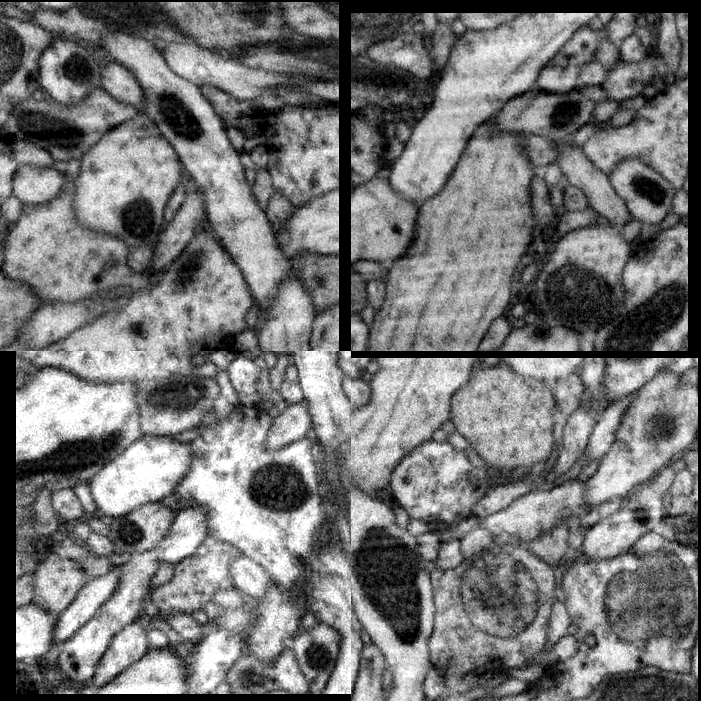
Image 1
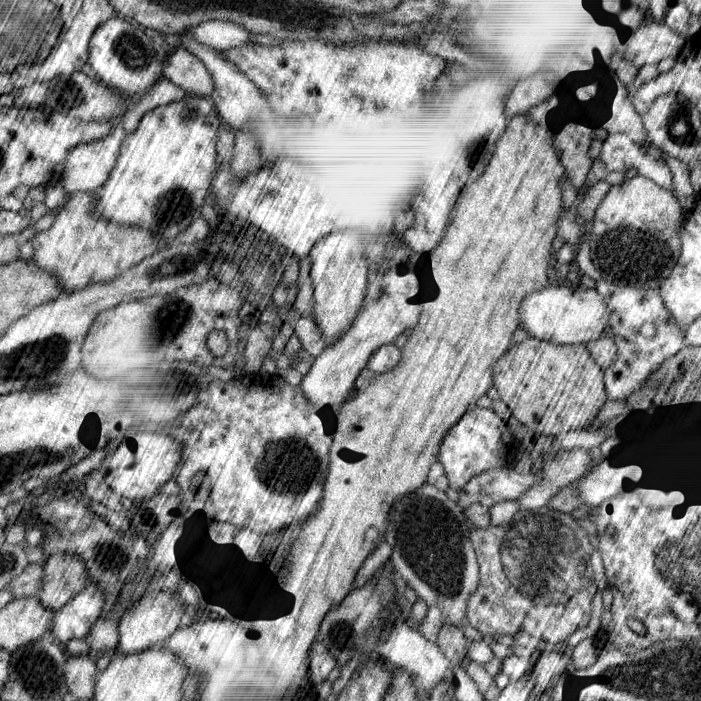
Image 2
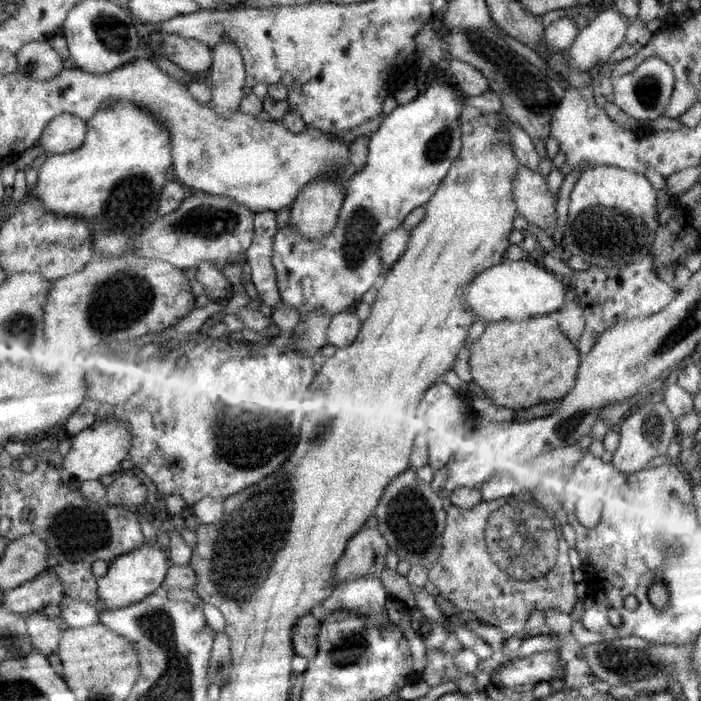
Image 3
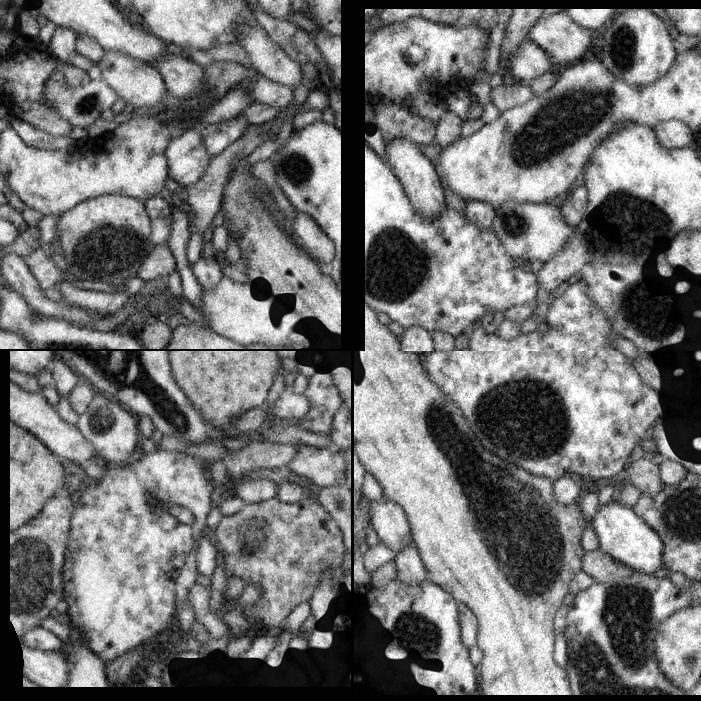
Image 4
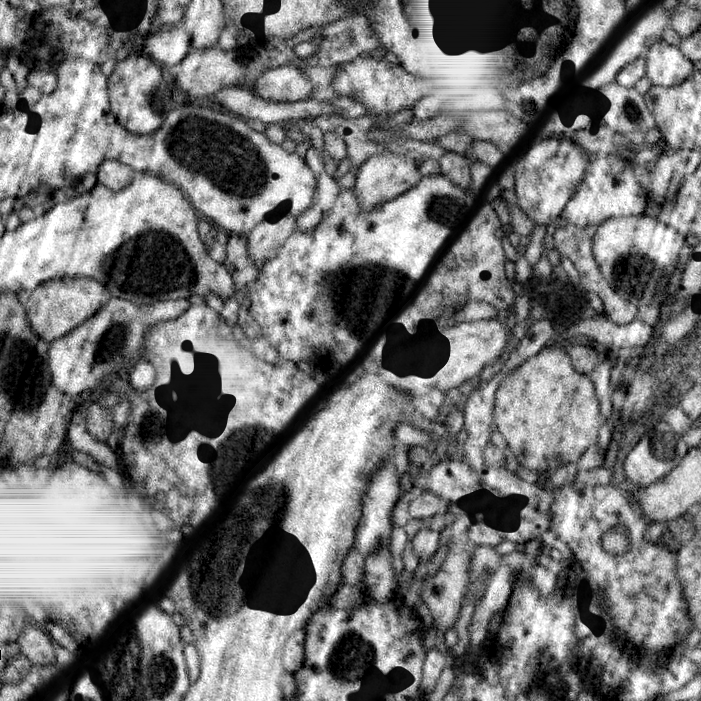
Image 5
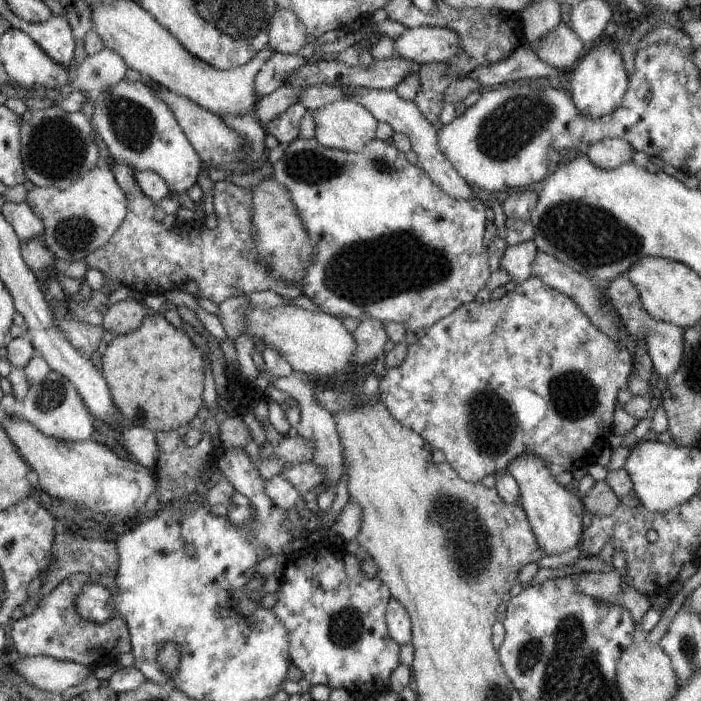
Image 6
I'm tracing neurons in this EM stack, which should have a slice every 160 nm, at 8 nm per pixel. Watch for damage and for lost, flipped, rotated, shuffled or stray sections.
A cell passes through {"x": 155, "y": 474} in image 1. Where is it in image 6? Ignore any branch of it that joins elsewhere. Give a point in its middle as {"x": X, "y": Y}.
{"x": 662, "y": 476}

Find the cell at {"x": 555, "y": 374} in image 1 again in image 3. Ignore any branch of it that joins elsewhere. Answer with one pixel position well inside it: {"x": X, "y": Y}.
{"x": 518, "y": 291}

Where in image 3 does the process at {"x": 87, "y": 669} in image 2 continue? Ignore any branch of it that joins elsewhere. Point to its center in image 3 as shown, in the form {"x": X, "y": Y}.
{"x": 46, "y": 634}

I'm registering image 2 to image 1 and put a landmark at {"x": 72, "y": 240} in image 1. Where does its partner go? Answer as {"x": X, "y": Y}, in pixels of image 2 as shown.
{"x": 119, "y": 213}

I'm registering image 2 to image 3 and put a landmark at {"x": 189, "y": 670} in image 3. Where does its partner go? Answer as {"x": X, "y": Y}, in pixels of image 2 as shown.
{"x": 214, "y": 697}

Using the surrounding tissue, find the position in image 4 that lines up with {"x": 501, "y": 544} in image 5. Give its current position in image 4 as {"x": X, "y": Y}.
{"x": 269, "y": 505}

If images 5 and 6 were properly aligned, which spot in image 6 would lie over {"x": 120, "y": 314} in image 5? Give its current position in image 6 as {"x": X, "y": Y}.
{"x": 611, "y": 282}

